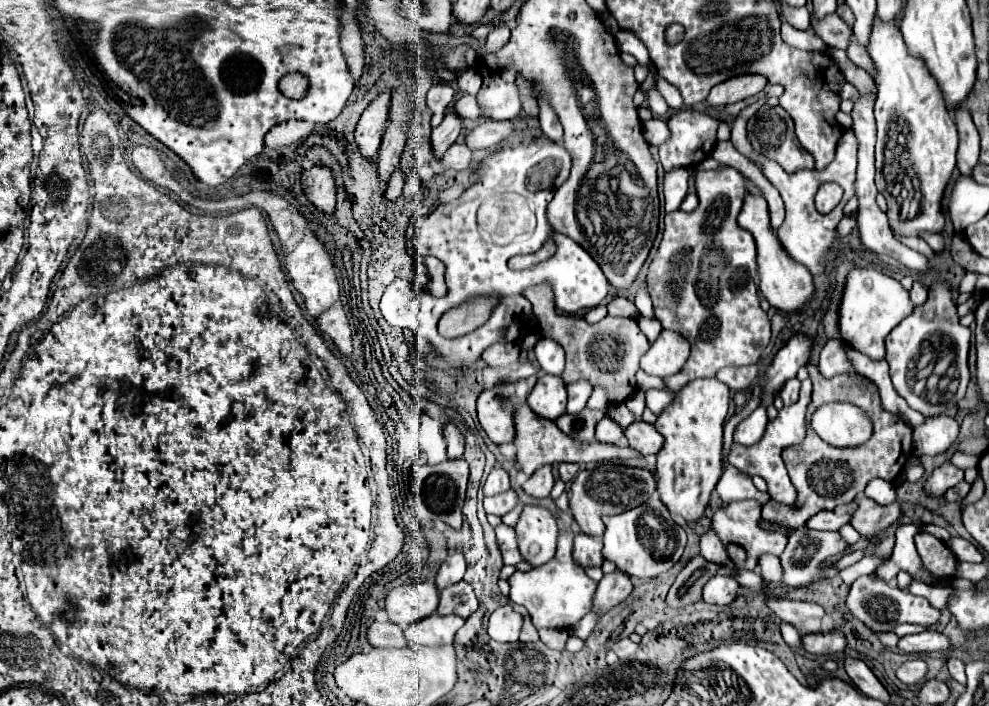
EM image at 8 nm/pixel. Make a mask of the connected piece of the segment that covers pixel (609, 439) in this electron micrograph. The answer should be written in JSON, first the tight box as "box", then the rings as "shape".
{"box":[596,416,624,444],"shape":[[[608,416],[602,418],[602,420],[598,422],[598,426],[596,426],[596,440],[598,440],[598,442],[616,444],[616,442],[622,440],[622,436],[624,436],[624,430],[622,430],[618,424],[614,424]]]}

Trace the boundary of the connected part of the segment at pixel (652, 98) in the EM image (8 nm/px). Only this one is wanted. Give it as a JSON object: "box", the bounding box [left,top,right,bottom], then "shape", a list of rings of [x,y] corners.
{"box":[648,88,668,118],"shape":[[[650,88],[648,94],[650,94],[650,96],[648,96],[648,106],[650,106],[650,110],[652,110],[656,116],[660,116],[660,118],[668,118],[668,104],[666,104],[666,100],[662,98],[662,94],[660,94],[656,88]]]}

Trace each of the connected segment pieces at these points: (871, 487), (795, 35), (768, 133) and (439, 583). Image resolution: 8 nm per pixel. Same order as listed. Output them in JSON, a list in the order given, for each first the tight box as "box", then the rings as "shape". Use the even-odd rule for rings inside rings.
[{"box":[864,478,896,504],"shape":[[[878,478],[872,480],[872,482],[866,486],[864,494],[866,494],[868,498],[876,500],[878,504],[890,504],[890,502],[896,500],[896,490],[894,490],[894,486],[892,486],[892,484],[886,484],[886,480],[878,480]]]},{"box":[782,20,828,52],"shape":[[[786,20],[782,22],[782,40],[794,48],[802,48],[802,50],[820,50],[824,52],[828,46],[820,40],[820,36],[816,36],[812,30],[800,30],[800,28],[792,28]]]},{"box":[748,106,814,174],"shape":[[[762,106],[762,108],[748,120],[748,140],[750,140],[752,148],[754,148],[758,154],[762,154],[762,156],[778,162],[788,174],[798,172],[798,170],[804,170],[804,168],[814,170],[814,158],[812,158],[812,154],[808,154],[808,152],[800,146],[800,142],[798,142],[798,138],[796,138],[796,134],[794,134],[792,118],[790,118],[788,112],[786,112],[784,108],[780,108],[780,106],[774,106],[774,108]]]},{"box":[436,554,466,590],"shape":[[[450,554],[436,574],[436,588],[444,590],[462,580],[466,572],[466,560],[462,554]]]}]

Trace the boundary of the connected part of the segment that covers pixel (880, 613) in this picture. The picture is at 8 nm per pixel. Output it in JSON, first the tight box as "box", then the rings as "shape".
{"box":[846,574,940,632],"shape":[[[874,574],[862,576],[852,584],[846,604],[848,604],[850,612],[858,620],[862,620],[872,632],[892,632],[898,624],[904,624],[904,622],[930,626],[930,624],[938,622],[938,618],[940,618],[940,610],[932,608],[926,598],[914,596],[910,592],[906,594],[902,590],[892,590],[884,580],[878,580],[878,576],[874,576]]]}

